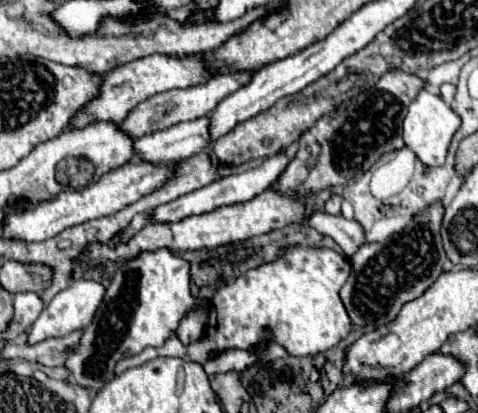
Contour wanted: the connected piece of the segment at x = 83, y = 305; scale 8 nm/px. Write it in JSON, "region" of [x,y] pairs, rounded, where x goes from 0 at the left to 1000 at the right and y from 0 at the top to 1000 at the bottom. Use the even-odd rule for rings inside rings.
{"region":[[[155,676],[134,705],[126,705],[96,743],[92,753],[84,758],[84,768],[71,777],[67,797],[63,797],[63,811],[59,811],[59,831],[71,835],[71,831],[84,831],[100,816],[138,816],[142,806],[151,801],[163,801],[163,797],[176,797],[188,787],[188,772],[197,768],[205,738],[213,734],[218,724],[218,709],[222,709],[222,695],[205,680],[192,680],[192,676]]]}

